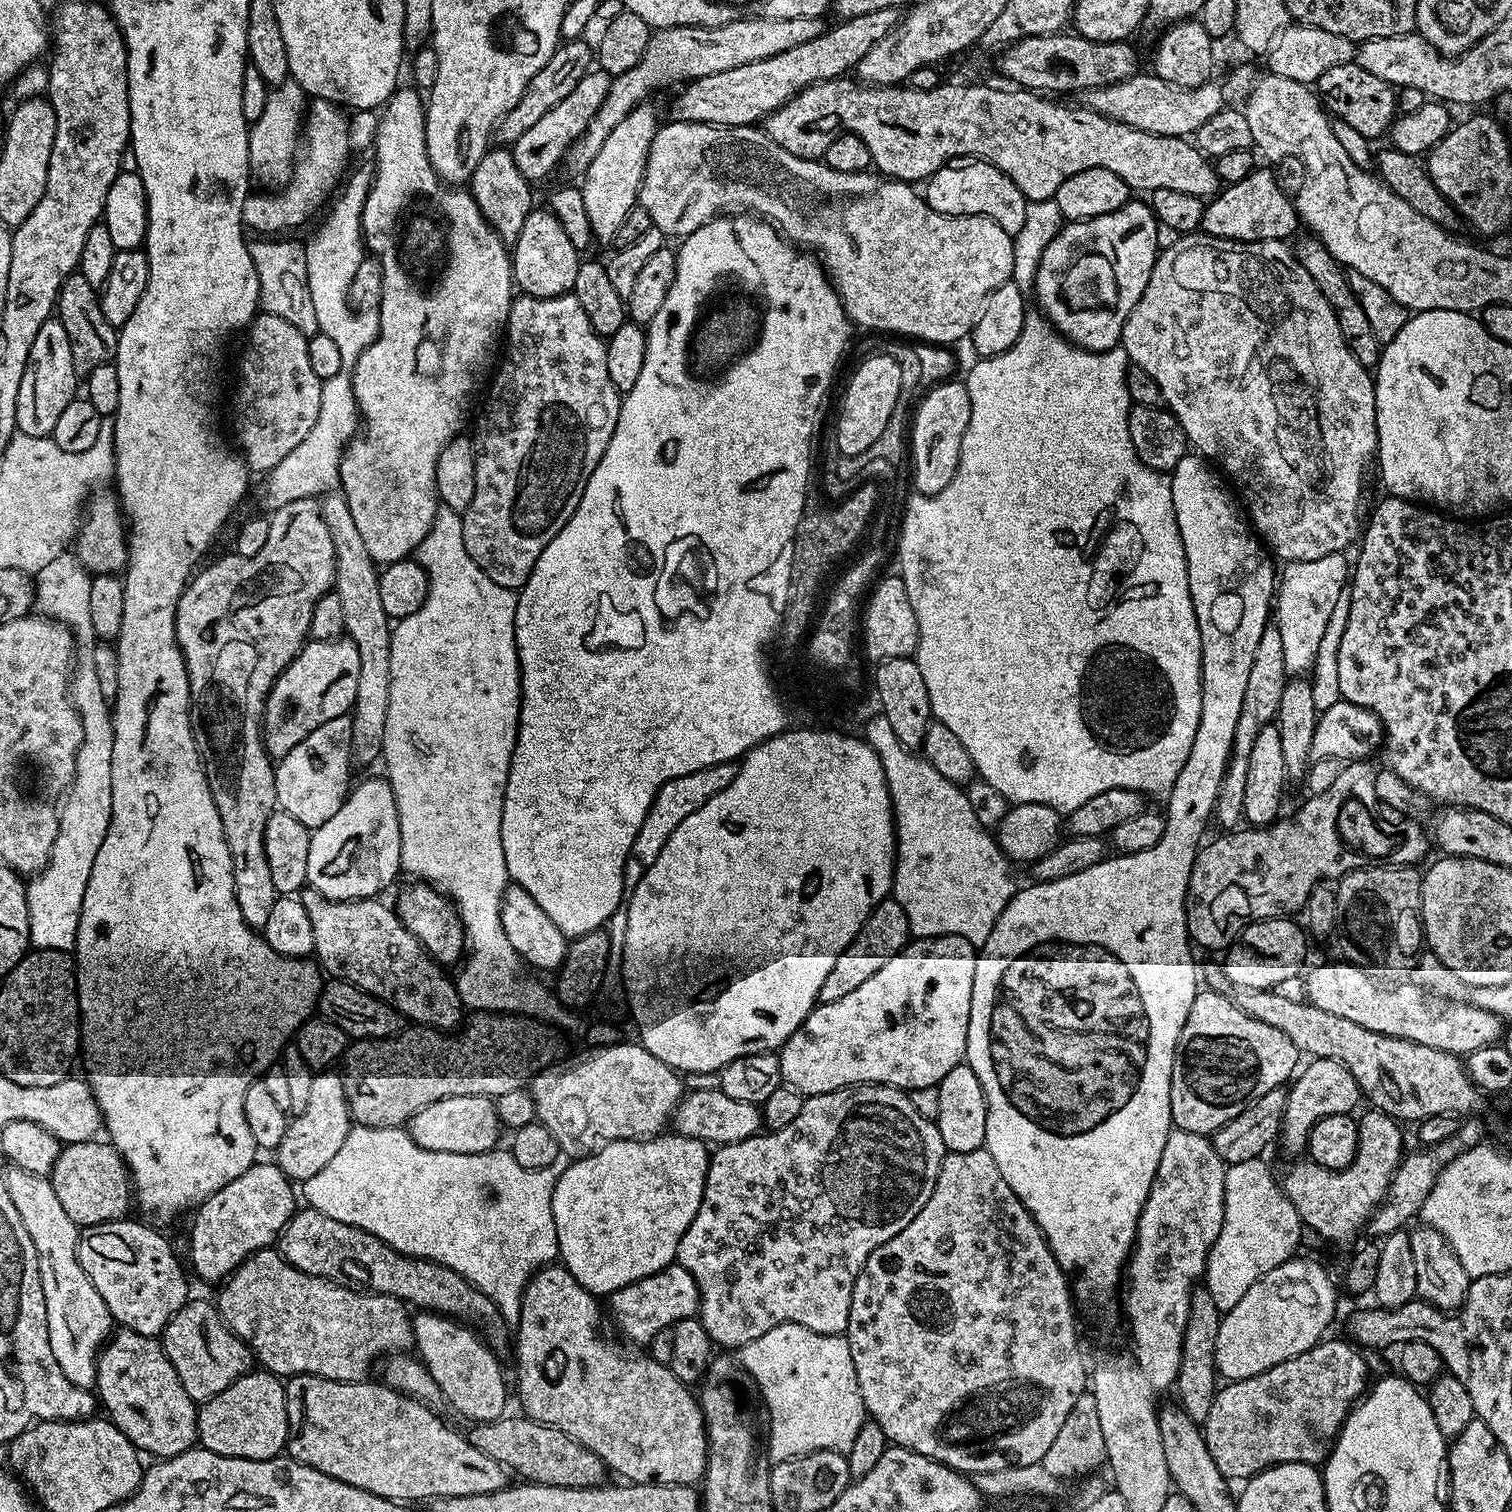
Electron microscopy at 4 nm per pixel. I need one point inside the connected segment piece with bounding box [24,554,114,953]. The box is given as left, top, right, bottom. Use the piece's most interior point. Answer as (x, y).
(54, 896)

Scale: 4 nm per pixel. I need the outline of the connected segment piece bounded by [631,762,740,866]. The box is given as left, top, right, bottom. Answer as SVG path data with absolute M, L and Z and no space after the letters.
M722 762L718 766L706 766L706 770L694 770L694 774L682 774L682 778L666 782L666 786L658 790L646 818L642 818L642 830L638 830L638 838L634 838L631 859L635 863L637 860L640 866L653 864L658 854L662 854L662 846L666 846L666 838L670 838L670 834L674 834L678 825L690 818L690 814L694 814L698 806L710 802L710 798L714 798L718 790L726 790L726 786L734 782L739 769L739 763Z

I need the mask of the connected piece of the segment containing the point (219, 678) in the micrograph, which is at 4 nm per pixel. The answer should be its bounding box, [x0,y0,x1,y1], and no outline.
[176,499,336,930]

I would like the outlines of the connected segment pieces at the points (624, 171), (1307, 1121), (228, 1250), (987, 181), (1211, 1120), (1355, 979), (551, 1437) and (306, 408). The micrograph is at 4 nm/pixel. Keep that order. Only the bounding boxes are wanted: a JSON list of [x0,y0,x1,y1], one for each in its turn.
[[579,102,658,245],[1282,1059,1362,1153],[188,1162,298,1286],[922,158,1030,238],[1170,991,1297,1137],[1303,963,1502,1058],[467,1414,606,1488],[232,311,322,474]]

